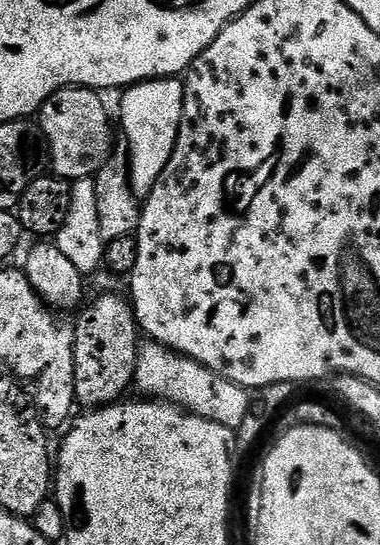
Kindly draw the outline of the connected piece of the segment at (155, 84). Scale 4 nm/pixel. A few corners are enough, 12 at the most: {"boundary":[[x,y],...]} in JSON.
{"boundary":[[176,77],[128,87],[119,104],[125,173],[149,197],[173,155]]}

